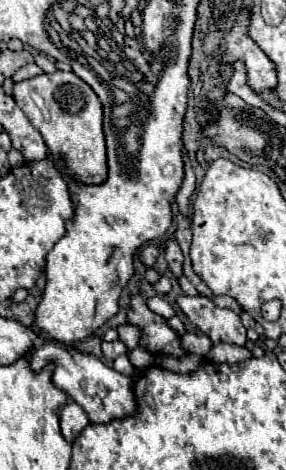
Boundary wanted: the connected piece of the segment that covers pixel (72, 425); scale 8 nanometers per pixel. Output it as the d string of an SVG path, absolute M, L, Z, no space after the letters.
M75 401L67 403L61 411L61 433L65 437L67 443L73 443L73 439L89 425L89 419L83 411L83 407L79 407Z

